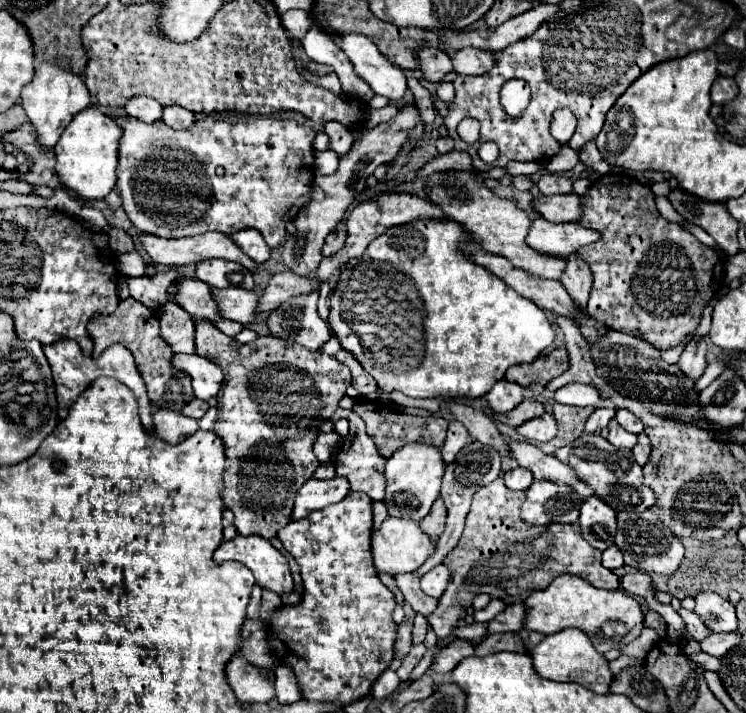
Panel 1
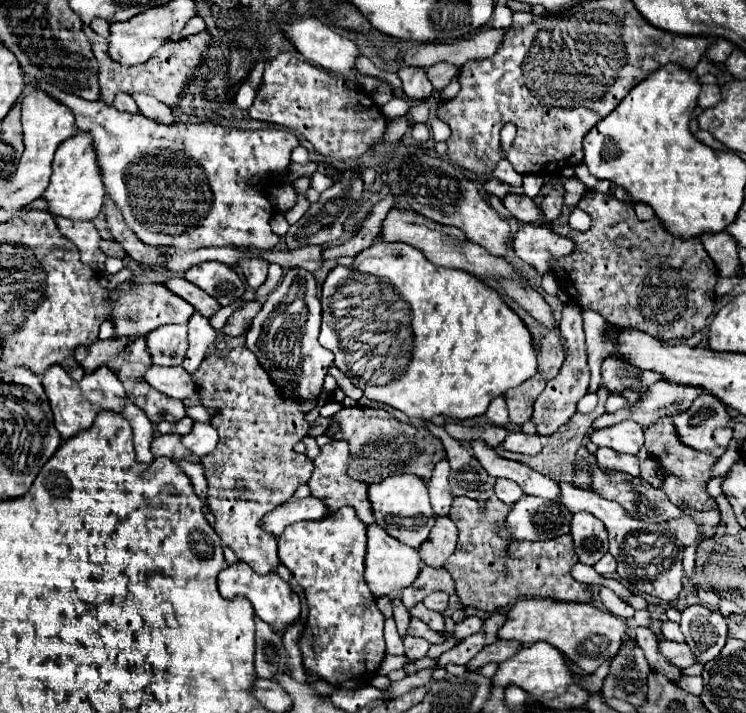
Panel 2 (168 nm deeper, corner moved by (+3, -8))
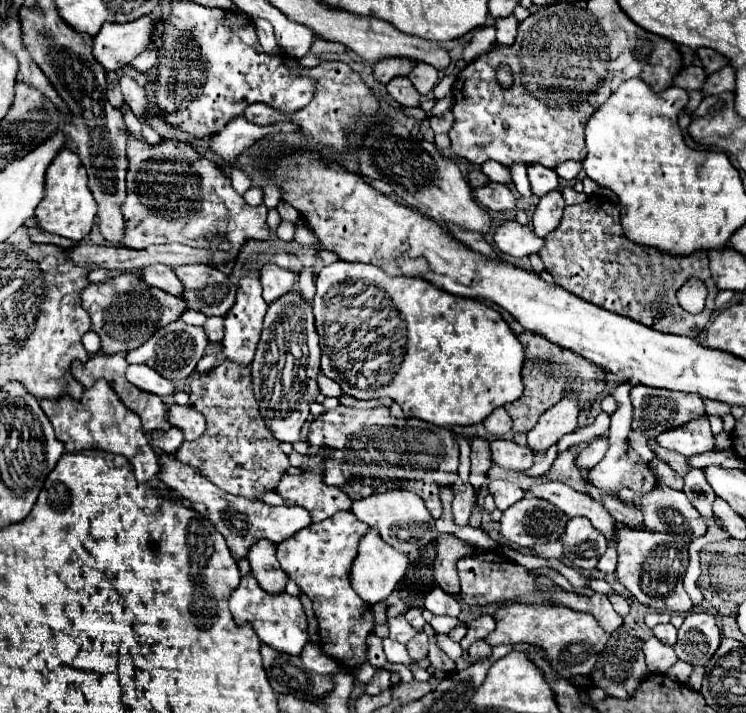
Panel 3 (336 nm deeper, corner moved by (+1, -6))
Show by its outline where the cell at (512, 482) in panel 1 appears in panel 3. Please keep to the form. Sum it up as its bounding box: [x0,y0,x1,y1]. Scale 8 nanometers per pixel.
[489,480,523,510]

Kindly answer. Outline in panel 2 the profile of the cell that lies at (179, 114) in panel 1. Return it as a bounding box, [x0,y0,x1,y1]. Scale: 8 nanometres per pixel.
[131,94,173,124]

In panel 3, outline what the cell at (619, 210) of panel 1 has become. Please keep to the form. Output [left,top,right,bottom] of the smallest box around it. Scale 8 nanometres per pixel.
[539,196,719,338]

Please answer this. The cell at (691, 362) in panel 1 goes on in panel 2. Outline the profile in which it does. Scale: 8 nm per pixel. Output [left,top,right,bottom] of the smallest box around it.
[633,382,705,428]

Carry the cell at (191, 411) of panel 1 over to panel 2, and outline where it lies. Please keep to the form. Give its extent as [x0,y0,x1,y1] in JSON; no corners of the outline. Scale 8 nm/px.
[157,416,193,436]

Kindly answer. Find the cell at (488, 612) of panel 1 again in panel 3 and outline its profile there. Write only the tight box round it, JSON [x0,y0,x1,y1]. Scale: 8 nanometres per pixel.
[429,616,465,634]

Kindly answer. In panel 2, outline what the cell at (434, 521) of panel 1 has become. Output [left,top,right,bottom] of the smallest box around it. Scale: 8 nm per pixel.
[419,518,457,568]

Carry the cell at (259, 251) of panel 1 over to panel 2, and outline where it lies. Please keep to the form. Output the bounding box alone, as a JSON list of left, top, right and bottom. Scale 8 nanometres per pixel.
[239,258,269,290]

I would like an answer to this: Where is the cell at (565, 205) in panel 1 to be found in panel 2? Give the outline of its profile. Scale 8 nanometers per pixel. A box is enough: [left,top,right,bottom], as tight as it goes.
[503,194,543,222]

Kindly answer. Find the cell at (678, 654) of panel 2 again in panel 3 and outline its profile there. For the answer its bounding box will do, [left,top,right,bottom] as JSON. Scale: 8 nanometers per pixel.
[643,636,677,674]

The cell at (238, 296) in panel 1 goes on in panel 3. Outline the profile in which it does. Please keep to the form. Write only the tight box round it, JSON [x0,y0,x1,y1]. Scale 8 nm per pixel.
[141,264,183,296]

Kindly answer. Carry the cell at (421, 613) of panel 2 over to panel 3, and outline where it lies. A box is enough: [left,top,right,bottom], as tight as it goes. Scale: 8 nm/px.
[423,624,455,672]

